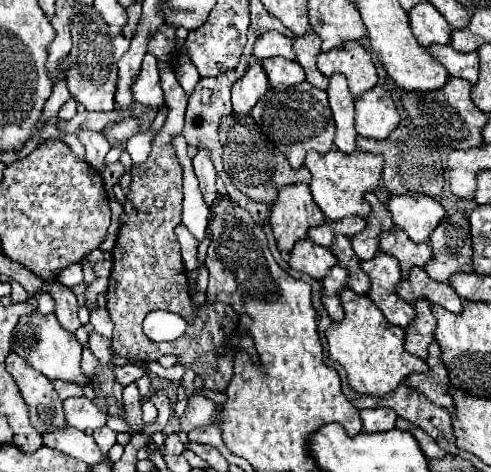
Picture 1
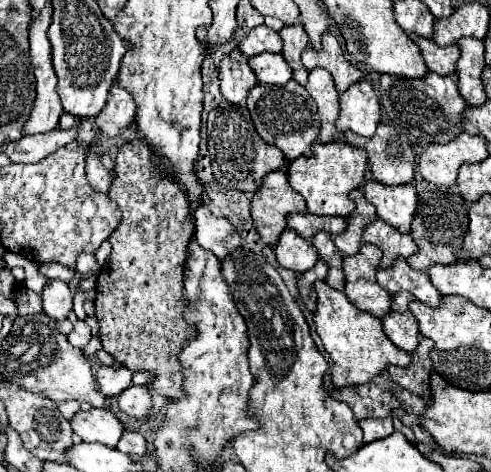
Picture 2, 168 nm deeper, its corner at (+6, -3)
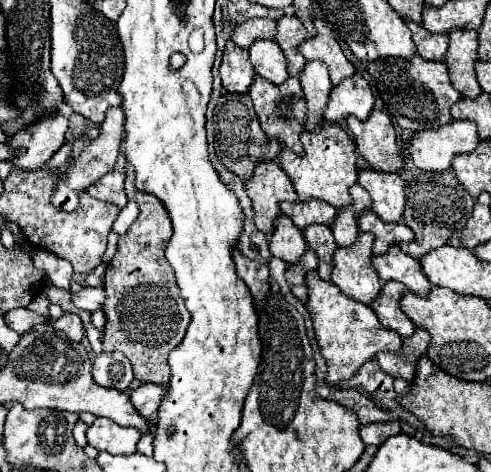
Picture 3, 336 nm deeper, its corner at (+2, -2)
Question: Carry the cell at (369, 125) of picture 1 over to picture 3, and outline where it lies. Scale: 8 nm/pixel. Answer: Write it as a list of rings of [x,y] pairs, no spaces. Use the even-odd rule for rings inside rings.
[[[355,73],[331,89],[331,97],[323,109],[323,117],[331,123],[341,123],[347,115],[365,121],[373,109],[373,93],[369,83]]]

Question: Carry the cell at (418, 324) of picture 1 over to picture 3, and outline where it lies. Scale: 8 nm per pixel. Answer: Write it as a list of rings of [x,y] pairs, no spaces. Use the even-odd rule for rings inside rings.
[[[387,281],[381,287],[381,293],[377,295],[377,299],[371,303],[371,309],[375,311],[379,323],[385,329],[393,329],[397,331],[401,337],[409,337],[415,331],[413,321],[399,309],[399,299],[401,293],[405,291],[405,285],[397,283],[397,281]]]

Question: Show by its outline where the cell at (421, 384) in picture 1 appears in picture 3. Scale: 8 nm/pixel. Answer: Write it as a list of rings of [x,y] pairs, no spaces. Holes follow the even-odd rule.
[[[417,327],[411,337],[403,337],[403,345],[397,353],[377,353],[375,359],[385,373],[393,377],[403,377],[405,381],[413,383],[415,365],[419,357],[427,353],[429,339],[429,331]]]

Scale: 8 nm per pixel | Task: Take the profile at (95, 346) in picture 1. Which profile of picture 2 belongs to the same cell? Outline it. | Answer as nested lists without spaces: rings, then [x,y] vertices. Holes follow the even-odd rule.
[[[77,320],[73,332],[67,336],[67,340],[69,340],[73,346],[77,346],[77,348],[85,348],[85,346],[89,344],[89,340],[91,340],[91,328],[87,326],[87,322]]]

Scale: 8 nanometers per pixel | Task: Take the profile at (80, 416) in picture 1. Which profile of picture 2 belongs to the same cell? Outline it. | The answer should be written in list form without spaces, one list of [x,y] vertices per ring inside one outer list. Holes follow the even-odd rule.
[[[93,408],[87,412],[79,410],[71,418],[71,428],[77,436],[81,436],[83,442],[101,442],[111,448],[119,442],[123,432],[123,424],[107,408]]]

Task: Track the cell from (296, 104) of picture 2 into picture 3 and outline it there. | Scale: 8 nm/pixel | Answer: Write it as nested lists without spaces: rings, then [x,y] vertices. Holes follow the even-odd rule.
[[[255,77],[255,81],[251,83],[249,87],[249,95],[253,99],[253,105],[255,105],[255,113],[259,117],[259,123],[263,127],[263,131],[277,139],[281,145],[293,149],[297,155],[303,153],[303,145],[299,141],[299,135],[303,131],[303,125],[305,125],[305,113],[307,113],[307,105],[305,105],[305,97],[303,97],[303,91],[301,91],[301,85],[295,77],[289,77],[285,83],[281,85],[275,85],[263,77]]]

